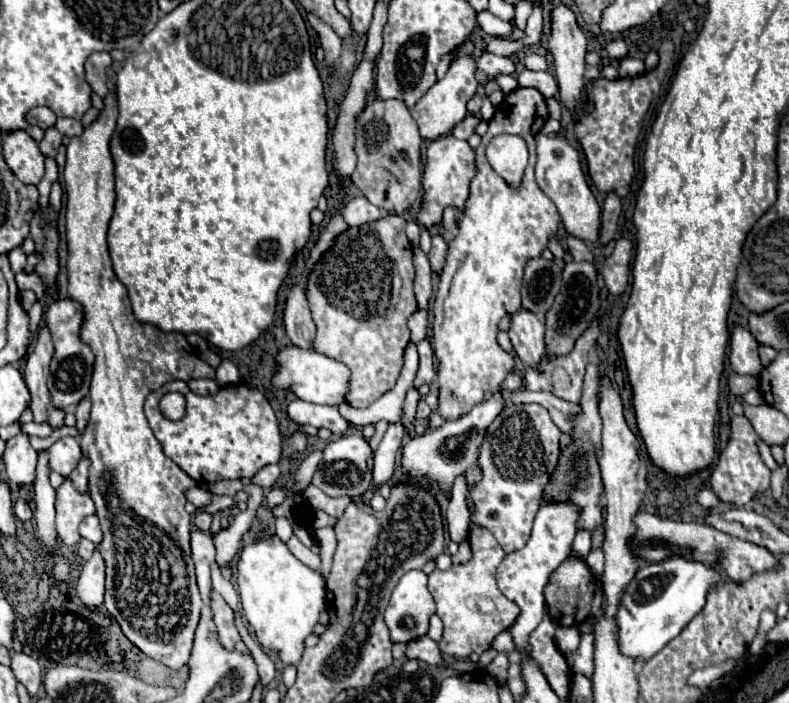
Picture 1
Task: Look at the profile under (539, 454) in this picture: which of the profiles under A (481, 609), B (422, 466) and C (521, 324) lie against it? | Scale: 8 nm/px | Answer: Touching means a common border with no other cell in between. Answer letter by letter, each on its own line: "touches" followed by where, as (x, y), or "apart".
A: touches (492, 535)
B: touches (485, 433)
C: apart

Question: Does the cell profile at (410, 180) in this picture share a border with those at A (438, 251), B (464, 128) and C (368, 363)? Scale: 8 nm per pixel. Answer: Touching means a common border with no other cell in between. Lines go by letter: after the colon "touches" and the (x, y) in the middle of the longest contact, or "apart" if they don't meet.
A: apart
B: apart
C: touches (395, 212)

